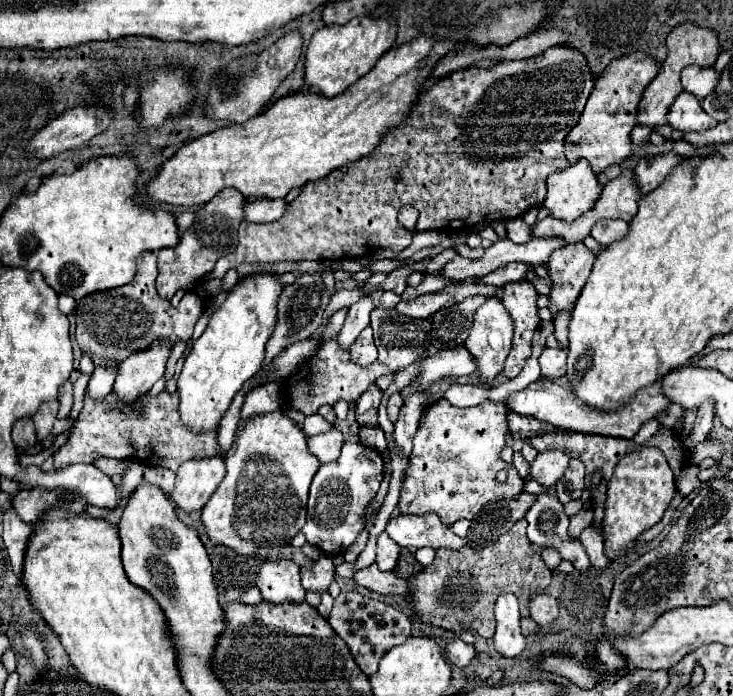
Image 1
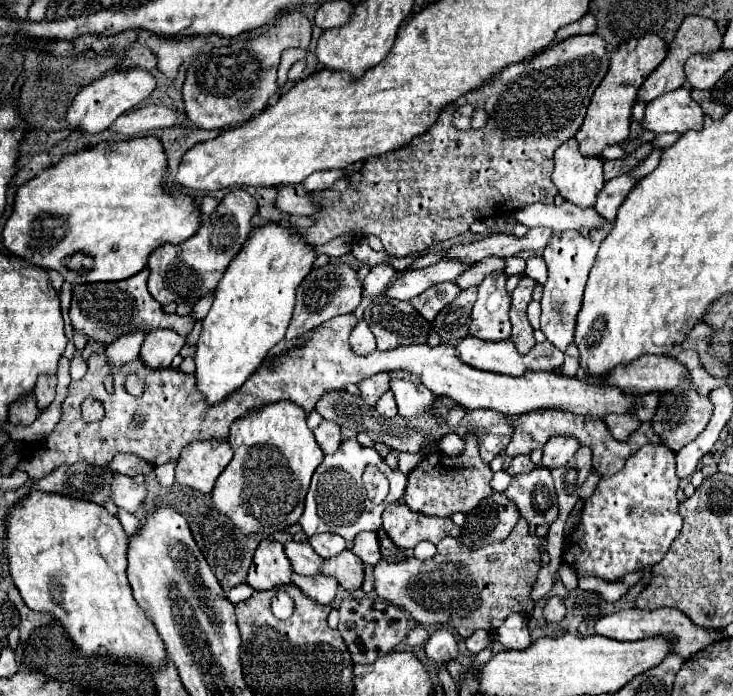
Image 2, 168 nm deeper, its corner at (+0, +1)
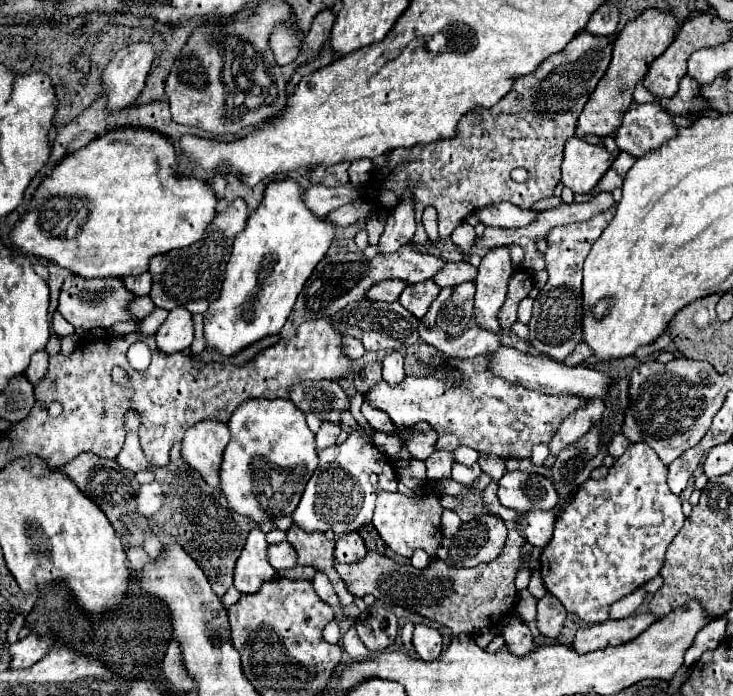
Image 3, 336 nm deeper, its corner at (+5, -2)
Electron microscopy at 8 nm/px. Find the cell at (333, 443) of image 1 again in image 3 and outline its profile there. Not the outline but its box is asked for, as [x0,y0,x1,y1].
[315,422,341,450]

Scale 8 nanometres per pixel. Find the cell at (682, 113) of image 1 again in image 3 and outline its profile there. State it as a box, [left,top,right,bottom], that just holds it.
[615,102,675,158]

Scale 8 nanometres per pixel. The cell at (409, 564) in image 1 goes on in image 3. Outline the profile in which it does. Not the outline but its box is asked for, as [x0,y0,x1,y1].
[359,524,385,554]

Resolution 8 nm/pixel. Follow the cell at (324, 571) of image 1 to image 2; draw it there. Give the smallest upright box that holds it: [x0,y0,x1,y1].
[284,541,324,577]

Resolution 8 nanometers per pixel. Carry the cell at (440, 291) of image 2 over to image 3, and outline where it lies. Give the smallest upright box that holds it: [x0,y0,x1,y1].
[399,280,439,318]

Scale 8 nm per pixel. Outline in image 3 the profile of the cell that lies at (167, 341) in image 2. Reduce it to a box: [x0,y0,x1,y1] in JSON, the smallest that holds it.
[155,308,193,354]

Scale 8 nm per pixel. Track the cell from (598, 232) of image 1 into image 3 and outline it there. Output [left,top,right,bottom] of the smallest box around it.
[475,202,537,228]

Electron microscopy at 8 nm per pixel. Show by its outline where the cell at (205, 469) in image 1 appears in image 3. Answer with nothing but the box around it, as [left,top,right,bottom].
[181,422,229,486]

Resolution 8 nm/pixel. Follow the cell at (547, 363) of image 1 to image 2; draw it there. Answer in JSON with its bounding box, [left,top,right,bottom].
[558,343,578,377]

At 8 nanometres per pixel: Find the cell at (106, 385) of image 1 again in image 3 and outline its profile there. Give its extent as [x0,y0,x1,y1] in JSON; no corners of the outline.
[141,308,167,334]

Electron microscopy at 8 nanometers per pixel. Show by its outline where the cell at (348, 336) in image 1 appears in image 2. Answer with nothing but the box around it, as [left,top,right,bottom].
[364,265,396,299]

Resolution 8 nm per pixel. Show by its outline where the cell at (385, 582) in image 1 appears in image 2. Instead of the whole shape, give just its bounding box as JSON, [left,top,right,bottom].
[322,549,364,591]

